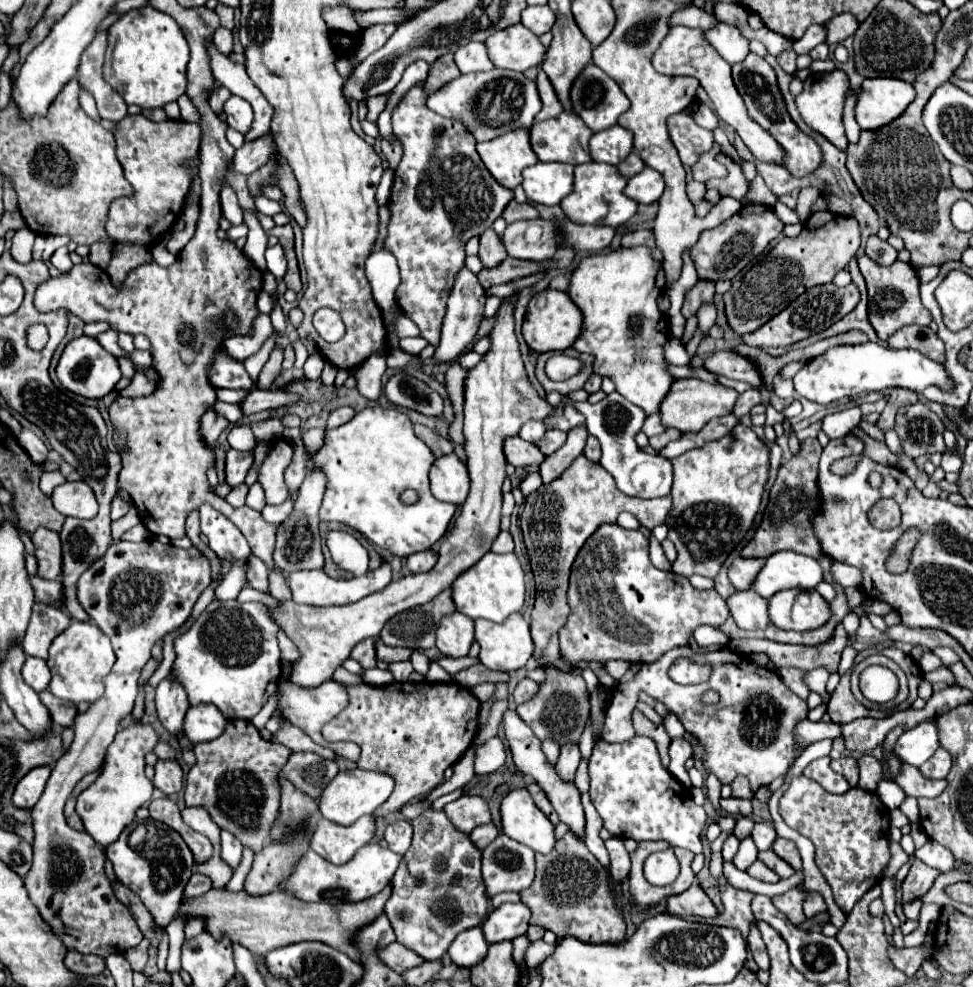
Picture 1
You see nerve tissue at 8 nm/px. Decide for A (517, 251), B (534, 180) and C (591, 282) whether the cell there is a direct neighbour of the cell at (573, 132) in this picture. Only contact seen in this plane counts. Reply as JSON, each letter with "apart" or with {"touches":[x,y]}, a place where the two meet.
{"A":"apart","B":{"touches":[557,161]},"C":"apart"}

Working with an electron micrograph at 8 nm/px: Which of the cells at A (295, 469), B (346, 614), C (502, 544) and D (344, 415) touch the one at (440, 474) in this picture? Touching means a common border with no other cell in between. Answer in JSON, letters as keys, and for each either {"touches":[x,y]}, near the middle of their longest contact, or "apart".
{"A":{"touches":[431,492]},"B":{"touches":[469,486]},"C":"apart","D":"apart"}

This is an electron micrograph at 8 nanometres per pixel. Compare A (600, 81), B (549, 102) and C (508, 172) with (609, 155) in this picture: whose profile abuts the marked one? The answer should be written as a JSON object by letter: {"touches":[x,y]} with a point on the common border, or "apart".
{"A":{"touches":[605,129]},"B":"apart","C":"apart"}

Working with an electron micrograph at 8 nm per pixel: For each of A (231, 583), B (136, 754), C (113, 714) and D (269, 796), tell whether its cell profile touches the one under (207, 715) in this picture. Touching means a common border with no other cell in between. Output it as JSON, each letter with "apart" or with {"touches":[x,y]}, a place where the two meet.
{"A":"apart","B":"apart","C":"apart","D":{"touches":[212,739]}}

